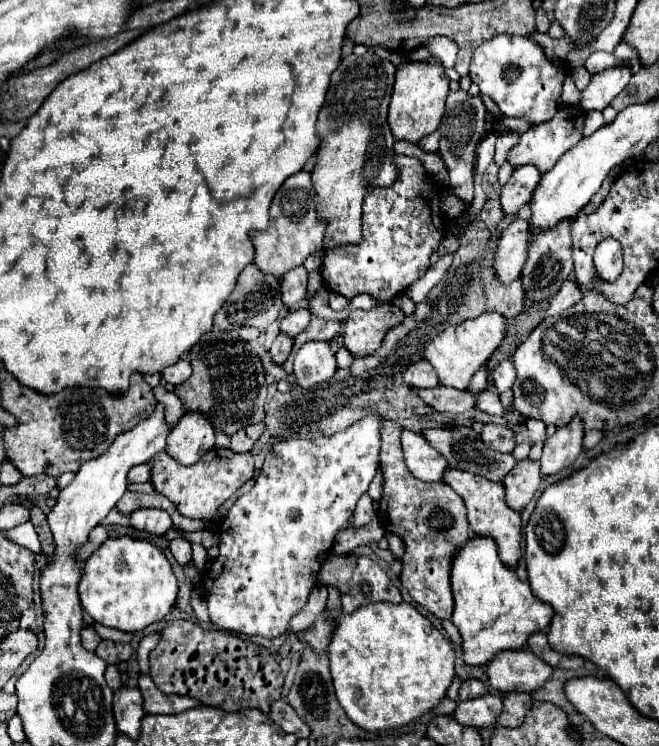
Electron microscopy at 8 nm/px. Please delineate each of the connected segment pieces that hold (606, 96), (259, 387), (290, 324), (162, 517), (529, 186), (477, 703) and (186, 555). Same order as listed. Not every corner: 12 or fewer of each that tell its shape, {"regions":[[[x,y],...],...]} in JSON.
{"regions":[[[630,68],[592,76],[580,108],[604,110],[630,82]],[[210,330],[176,388],[188,412],[226,436],[264,420],[260,358]],[[308,310],[288,312],[280,332],[296,338],[308,326]],[[140,508],[130,516],[134,528],[164,536],[172,528],[170,514]],[[536,166],[516,168],[502,186],[502,212],[518,214],[530,202],[540,172]],[[502,698],[458,702],[454,718],[482,730],[496,724]],[[172,540],[170,550],[180,566],[192,562],[188,540]]]}

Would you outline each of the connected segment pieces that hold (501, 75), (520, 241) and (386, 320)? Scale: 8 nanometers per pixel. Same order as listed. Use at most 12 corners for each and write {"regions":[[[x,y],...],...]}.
{"regions":[[[498,34],[470,78],[508,118],[556,114],[564,68],[538,42]],[[514,216],[494,250],[494,276],[520,278],[530,246],[528,222]],[[394,304],[354,310],[344,346],[354,356],[380,348],[404,320]]]}

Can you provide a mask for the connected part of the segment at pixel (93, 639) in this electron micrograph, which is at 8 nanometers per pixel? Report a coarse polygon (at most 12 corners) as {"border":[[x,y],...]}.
{"border":[[94,628],[82,630],[82,646],[94,652],[102,638]]}

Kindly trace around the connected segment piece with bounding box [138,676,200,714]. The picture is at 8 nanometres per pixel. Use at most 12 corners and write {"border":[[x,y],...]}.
{"border":[[150,676],[138,688],[148,714],[176,714],[200,706],[198,698],[162,694]]}

